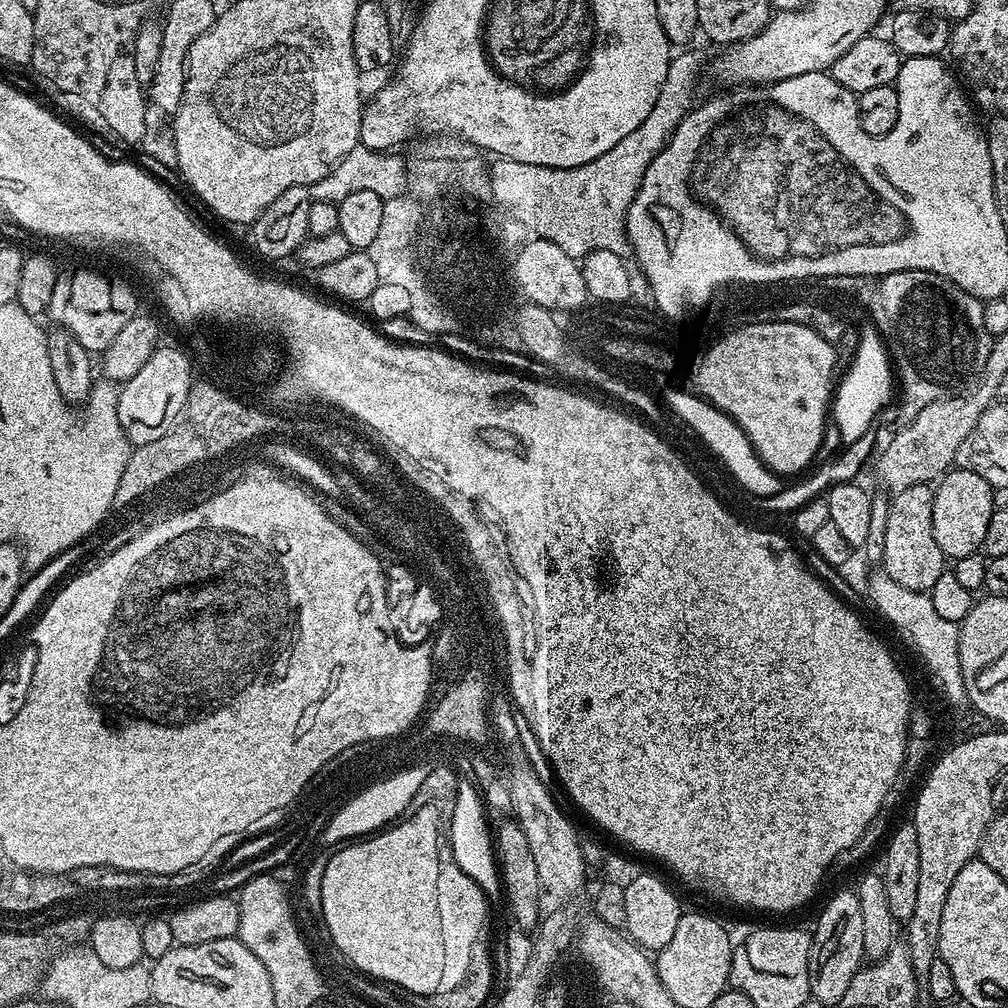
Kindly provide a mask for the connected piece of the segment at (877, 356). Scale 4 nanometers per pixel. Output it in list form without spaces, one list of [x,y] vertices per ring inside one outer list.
[[[866,322],[858,336],[858,344],[854,352],[854,358],[843,376],[841,382],[837,383],[833,393],[838,398],[836,402],[836,418],[842,430],[842,436],[846,442],[852,442],[858,438],[870,416],[878,416],[882,409],[891,403],[894,394],[894,369],[888,357],[884,340],[880,336],[876,325]]]

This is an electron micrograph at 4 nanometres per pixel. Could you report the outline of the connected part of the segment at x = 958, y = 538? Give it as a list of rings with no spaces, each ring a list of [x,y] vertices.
[[[953,467],[944,473],[934,491],[934,539],[945,557],[958,561],[980,552],[986,538],[986,526],[990,526],[994,511],[994,489],[986,482],[986,478],[965,468]]]

